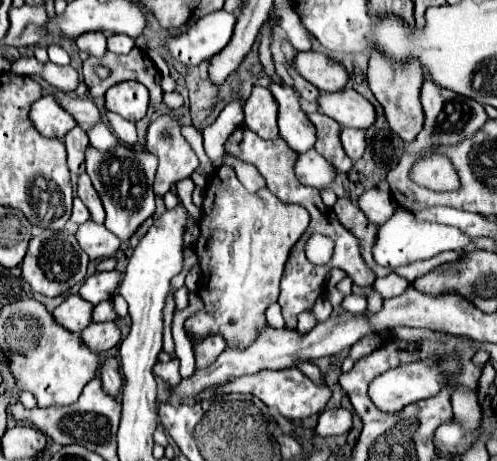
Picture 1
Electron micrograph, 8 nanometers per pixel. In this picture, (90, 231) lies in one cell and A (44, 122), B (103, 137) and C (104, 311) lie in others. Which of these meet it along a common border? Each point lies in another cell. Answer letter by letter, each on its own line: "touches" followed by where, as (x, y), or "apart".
A: apart
B: apart
C: apart

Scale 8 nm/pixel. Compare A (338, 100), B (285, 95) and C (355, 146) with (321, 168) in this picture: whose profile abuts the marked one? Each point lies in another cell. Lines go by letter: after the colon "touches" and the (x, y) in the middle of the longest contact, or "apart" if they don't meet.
A: apart
B: touches (304, 151)
C: apart

